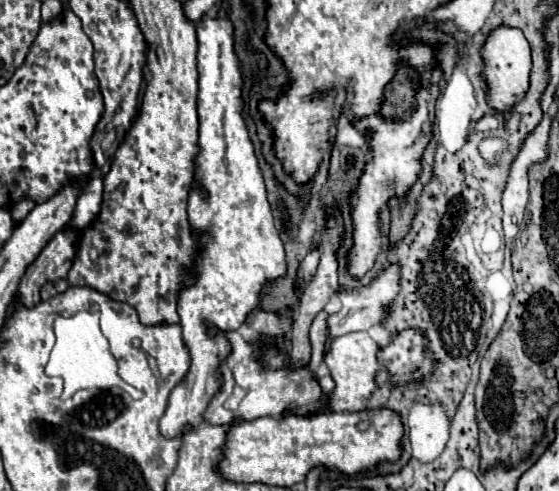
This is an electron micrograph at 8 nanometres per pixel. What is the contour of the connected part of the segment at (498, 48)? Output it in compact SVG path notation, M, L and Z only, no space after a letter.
M499 25L497 29L489 31L483 47L481 47L481 61L483 61L483 81L487 85L487 105L497 113L509 113L515 103L519 103L527 89L529 89L529 73L531 73L531 47L525 39L521 29Z

